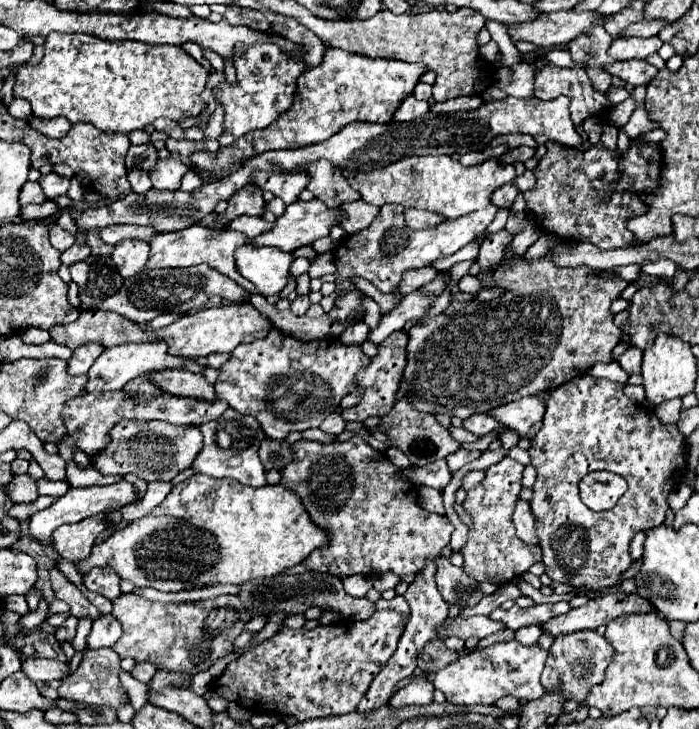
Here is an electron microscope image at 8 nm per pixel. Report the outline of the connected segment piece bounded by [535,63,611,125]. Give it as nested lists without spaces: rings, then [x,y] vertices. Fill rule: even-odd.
[[[545,63],[541,67],[535,67],[535,97],[547,101],[547,99],[555,99],[559,95],[569,97],[569,101],[571,101],[569,111],[571,111],[571,119],[573,119],[575,125],[583,125],[583,121],[587,117],[597,117],[597,119],[599,117],[605,117],[607,111],[611,109],[611,103],[609,103],[607,95],[605,93],[599,93],[591,85],[585,69],[581,69],[581,67],[563,69],[563,67],[557,67],[557,65],[551,65],[551,63]]]

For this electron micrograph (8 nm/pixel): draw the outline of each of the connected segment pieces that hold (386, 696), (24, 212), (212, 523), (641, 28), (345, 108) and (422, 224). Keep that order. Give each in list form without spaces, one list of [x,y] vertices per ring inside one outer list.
[[[427,559],[425,567],[417,573],[417,577],[413,579],[413,583],[411,583],[411,585],[407,587],[407,591],[403,593],[405,601],[407,601],[409,607],[411,607],[409,623],[407,623],[407,627],[405,627],[405,631],[403,631],[403,635],[401,635],[401,639],[399,639],[397,651],[393,653],[393,657],[389,659],[389,663],[381,669],[381,673],[373,679],[371,687],[367,689],[365,697],[361,699],[359,709],[357,709],[359,713],[367,713],[367,711],[373,711],[373,709],[377,709],[377,707],[389,703],[391,693],[393,693],[393,687],[395,687],[401,679],[413,675],[413,671],[415,671],[415,667],[417,667],[417,655],[419,655],[419,651],[423,649],[423,645],[425,645],[429,639],[435,637],[435,627],[447,617],[449,605],[443,601],[441,593],[437,591],[437,585],[435,585],[435,579],[433,579],[435,571],[437,571],[435,559]]]
[[[47,199],[45,203],[41,203],[41,205],[25,205],[25,207],[21,207],[21,219],[25,219],[25,221],[29,221],[29,219],[43,219],[43,217],[49,217],[53,211],[57,211],[57,205],[51,201],[51,199]]]
[[[193,475],[191,479],[175,485],[171,489],[171,493],[167,495],[167,499],[157,505],[149,515],[145,515],[143,519],[137,519],[133,521],[131,525],[123,527],[123,529],[117,529],[105,543],[101,545],[95,545],[93,551],[91,551],[91,557],[77,563],[77,569],[81,575],[85,575],[91,567],[111,567],[119,573],[121,579],[127,579],[131,581],[135,587],[153,587],[157,591],[191,591],[191,589],[201,589],[201,587],[207,587],[207,585],[217,585],[217,583],[231,583],[231,585],[243,585],[245,581],[249,579],[257,579],[257,577],[271,577],[271,575],[277,575],[297,563],[301,563],[301,559],[305,559],[313,549],[317,547],[323,547],[327,543],[327,533],[319,527],[315,527],[309,519],[309,515],[305,513],[305,507],[301,505],[301,499],[287,487],[281,487],[281,485],[265,485],[265,487],[259,487],[259,489],[253,489],[253,487],[247,487],[247,485],[241,485],[233,479],[215,479],[215,477],[209,477],[209,475]]]
[[[641,21],[641,23],[633,23],[633,27],[625,29],[625,35],[633,35],[633,37],[653,37],[661,31],[661,27],[665,27],[665,21]]]
[[[327,47],[321,65],[305,71],[297,81],[297,95],[293,107],[261,131],[249,131],[237,143],[229,147],[221,147],[217,153],[197,151],[191,155],[193,165],[199,171],[209,171],[219,175],[233,163],[245,161],[249,157],[261,155],[271,149],[297,149],[305,145],[315,145],[353,121],[373,121],[373,123],[389,123],[393,119],[393,111],[409,97],[419,83],[419,77],[427,71],[423,63],[407,63],[395,59],[371,59],[357,53],[347,53],[341,49]]]
[[[405,209],[405,223],[411,229],[425,229],[425,227],[435,227],[441,223],[441,215],[433,211],[421,211],[421,209]]]

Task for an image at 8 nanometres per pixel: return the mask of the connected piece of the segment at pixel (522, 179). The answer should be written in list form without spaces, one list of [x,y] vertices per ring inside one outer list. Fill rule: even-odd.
[[[525,171],[525,173],[519,175],[513,183],[517,185],[519,191],[529,191],[529,189],[535,185],[535,175],[533,175],[533,171]]]

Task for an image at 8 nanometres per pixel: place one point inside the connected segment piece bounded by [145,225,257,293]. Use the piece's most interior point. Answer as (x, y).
(197, 244)

